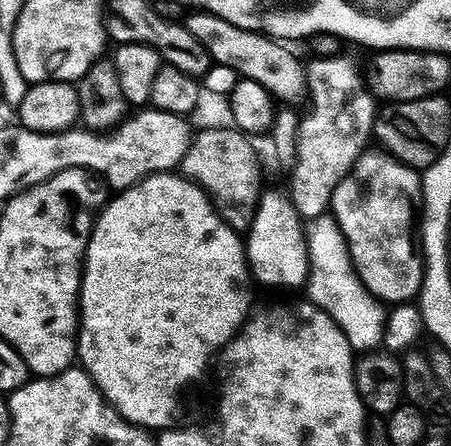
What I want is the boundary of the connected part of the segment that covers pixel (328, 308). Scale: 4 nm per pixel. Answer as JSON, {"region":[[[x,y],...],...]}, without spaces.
{"region":[[[331,215],[314,217],[307,222],[308,280],[307,300],[317,305],[348,337],[353,350],[368,351],[381,344],[384,336],[385,306],[362,283],[352,266],[350,251],[336,218]]]}

